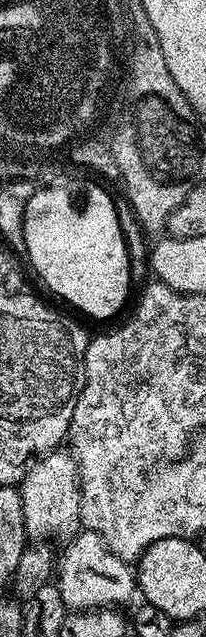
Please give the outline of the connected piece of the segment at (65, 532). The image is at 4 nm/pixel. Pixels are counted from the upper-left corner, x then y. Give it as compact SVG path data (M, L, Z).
M71 451L45 452L25 471L18 487L22 498L22 518L26 522L29 541L61 540L64 542L81 531L80 475Z

